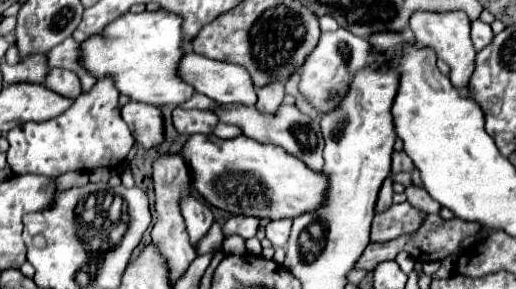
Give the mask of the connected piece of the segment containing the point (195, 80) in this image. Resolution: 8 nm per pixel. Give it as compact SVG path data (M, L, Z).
M186 54L182 58L182 64L180 64L180 76L192 84L196 88L196 92L212 98L214 102L222 102L222 104L230 104L230 102L240 102L240 104L246 104L246 106L254 106L256 104L256 88L252 84L252 78L250 74L246 72L246 68L238 66L238 64L230 64L230 62L218 62L218 60L212 60L212 58L206 58L206 56L200 56L200 54Z

